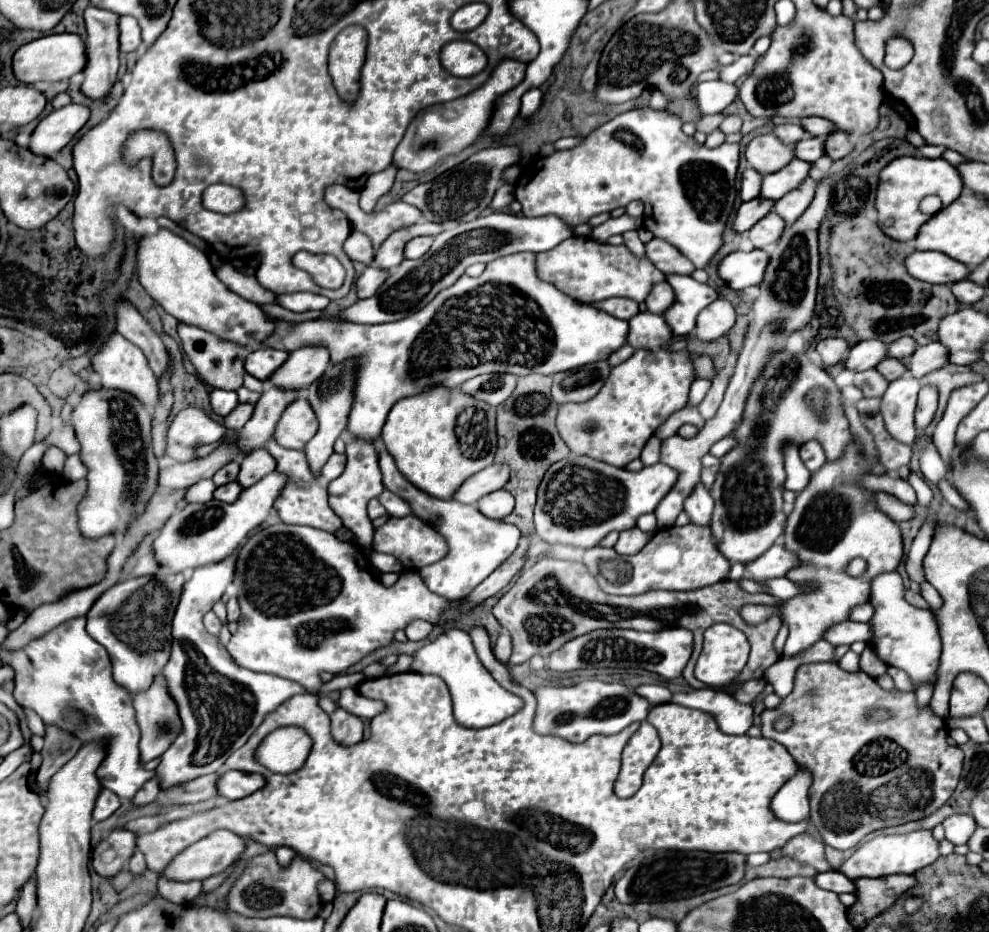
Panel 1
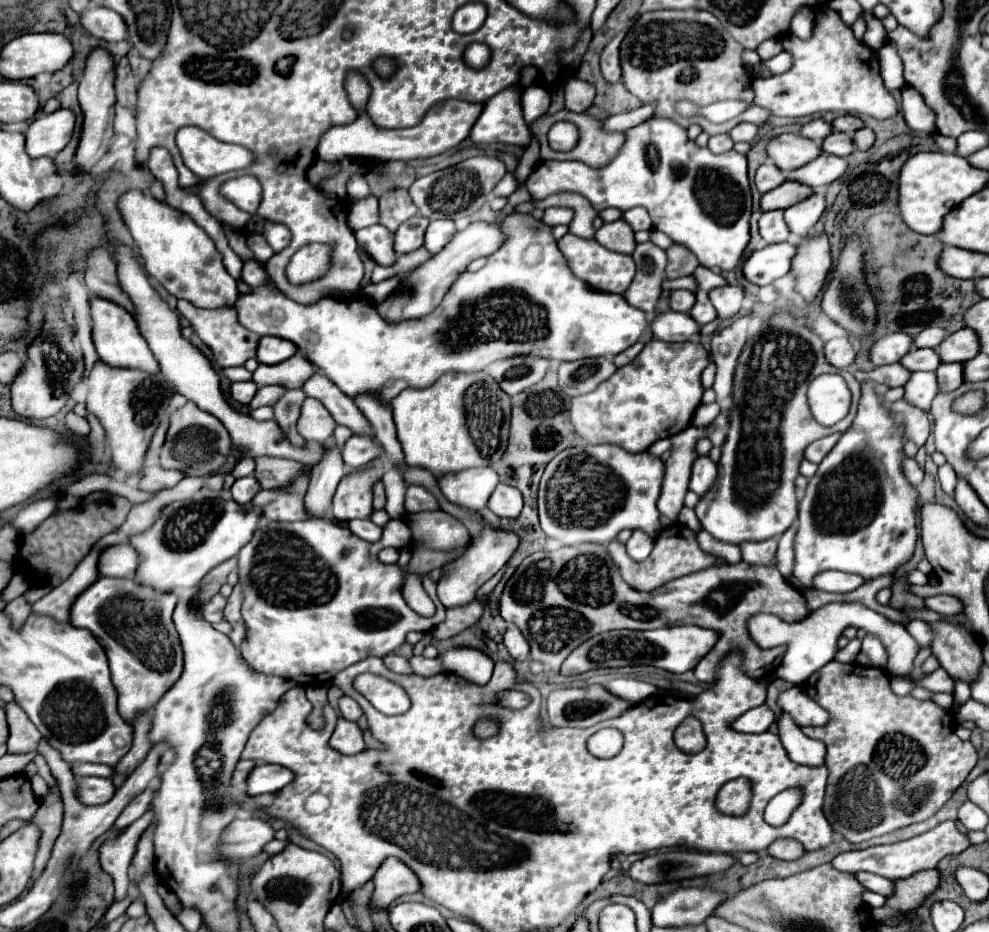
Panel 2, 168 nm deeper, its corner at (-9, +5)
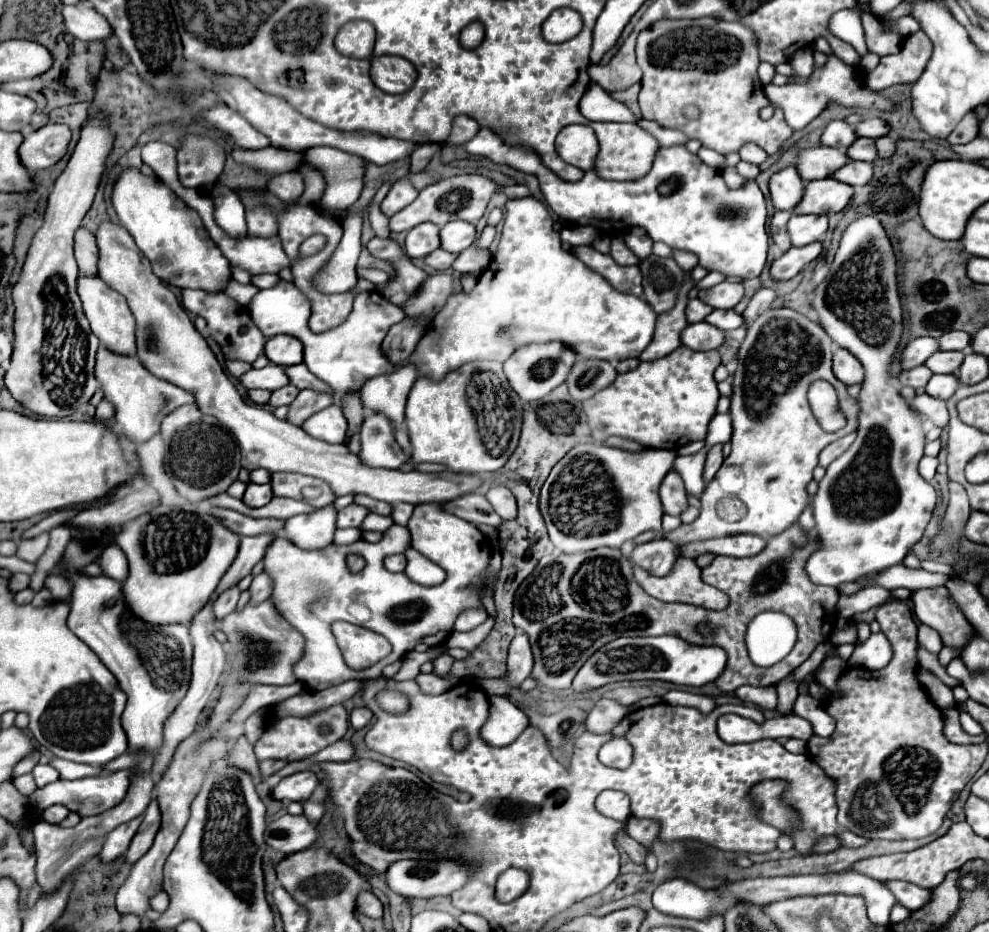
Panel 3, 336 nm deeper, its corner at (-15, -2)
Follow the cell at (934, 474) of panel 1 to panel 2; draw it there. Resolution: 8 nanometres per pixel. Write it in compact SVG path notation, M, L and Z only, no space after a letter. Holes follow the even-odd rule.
M943 464L939 466L939 482L941 482L941 488L953 496L953 490L955 490L955 484L957 484L957 474L953 470L951 464Z

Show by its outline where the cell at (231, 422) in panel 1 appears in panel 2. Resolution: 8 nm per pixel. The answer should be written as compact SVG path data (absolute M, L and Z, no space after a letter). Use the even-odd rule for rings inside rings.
M261 386L255 394L255 398L251 400L249 408L255 410L255 408L261 408L261 406L273 406L281 398L283 392L285 390L281 386Z

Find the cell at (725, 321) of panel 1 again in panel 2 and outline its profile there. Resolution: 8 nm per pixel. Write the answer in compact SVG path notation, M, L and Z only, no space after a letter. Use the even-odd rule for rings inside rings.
M723 286L711 292L711 304L717 310L717 318L729 320L739 314L743 306L743 288L741 286Z

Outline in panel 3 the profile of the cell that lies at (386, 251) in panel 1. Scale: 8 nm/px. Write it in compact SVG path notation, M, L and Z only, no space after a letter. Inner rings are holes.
M421 223L407 233L407 255L409 257L427 257L439 249L439 227L435 223Z

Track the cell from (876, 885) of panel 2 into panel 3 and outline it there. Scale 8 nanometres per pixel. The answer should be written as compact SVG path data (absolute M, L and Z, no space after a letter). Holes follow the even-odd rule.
M889 881L885 883L897 897L897 903L901 903L903 907L907 907L909 911L917 911L923 905L929 903L931 899L931 891L913 883L905 883L905 881Z

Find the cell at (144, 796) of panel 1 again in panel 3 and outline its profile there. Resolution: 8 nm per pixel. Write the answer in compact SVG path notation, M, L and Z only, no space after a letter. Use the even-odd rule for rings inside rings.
M137 817L135 821L129 821L127 825L119 825L119 829L113 829L113 833L107 835L107 841L105 841L101 855L99 855L103 859L103 863L113 863L125 855L133 835L137 833L137 829L141 825L141 819L143 817Z

